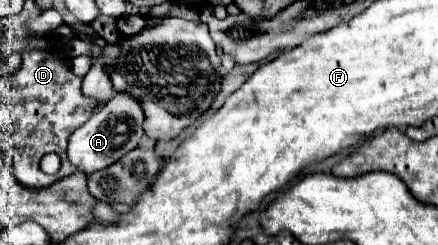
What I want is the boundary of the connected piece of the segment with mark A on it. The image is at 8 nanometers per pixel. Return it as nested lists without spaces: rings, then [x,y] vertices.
[[[114,93],[114,97],[106,105],[102,105],[80,129],[76,129],[70,135],[70,141],[68,141],[70,163],[86,175],[102,171],[102,167],[116,163],[128,151],[138,147],[144,135],[142,123],[144,123],[144,113],[142,113],[140,103],[128,93]]]

